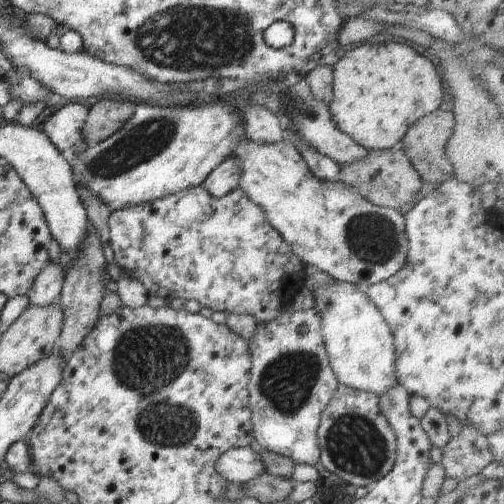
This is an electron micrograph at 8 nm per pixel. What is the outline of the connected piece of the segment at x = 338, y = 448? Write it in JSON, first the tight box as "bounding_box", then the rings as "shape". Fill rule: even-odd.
{"bounding_box":[317,383,397,487],"shape":[[[342,383],[321,412],[317,441],[321,465],[355,487],[372,486],[392,470],[396,460],[397,438],[382,414],[378,396]]]}

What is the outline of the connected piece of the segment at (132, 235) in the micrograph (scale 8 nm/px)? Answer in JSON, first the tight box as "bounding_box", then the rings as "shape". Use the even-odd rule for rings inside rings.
{"bounding_box":[108,185,306,324],"shape":[[[202,185],[184,189],[142,204],[112,210],[108,224],[111,234],[109,244],[112,252],[114,252],[116,264],[124,272],[128,272],[130,277],[138,279],[151,296],[162,296],[162,298],[169,300],[172,304],[179,304],[187,300],[198,300],[202,307],[210,308],[214,312],[224,310],[224,312],[234,312],[234,314],[239,315],[252,314],[256,318],[257,324],[269,323],[285,312],[283,292],[286,290],[286,286],[290,284],[290,300],[304,286],[302,272],[305,272],[306,265],[294,254],[294,251],[282,238],[282,235],[268,224],[264,211],[256,203],[253,203],[239,186],[220,198],[212,196]]]}

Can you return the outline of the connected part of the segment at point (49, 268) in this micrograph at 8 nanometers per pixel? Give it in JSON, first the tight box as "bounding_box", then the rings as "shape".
{"bounding_box":[25,260,65,307],"shape":[[[50,260],[38,273],[31,289],[25,294],[29,298],[29,304],[37,307],[45,307],[58,303],[64,279],[65,266]]]}

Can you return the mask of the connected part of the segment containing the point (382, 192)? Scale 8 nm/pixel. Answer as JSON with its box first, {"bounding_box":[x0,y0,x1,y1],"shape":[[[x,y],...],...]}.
{"bounding_box":[342,149,423,211],"shape":[[[384,149],[369,152],[362,160],[342,168],[343,181],[358,190],[368,202],[379,207],[400,211],[402,206],[414,206],[423,180],[402,149]]]}

